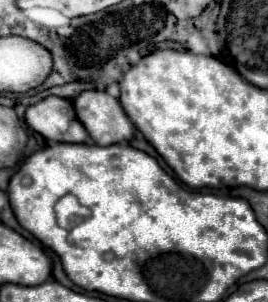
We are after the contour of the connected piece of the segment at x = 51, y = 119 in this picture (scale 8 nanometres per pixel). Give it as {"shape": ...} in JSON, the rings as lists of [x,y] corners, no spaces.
{"shape":[[[47,96],[29,106],[25,122],[47,142],[89,142],[85,126],[81,126],[73,104],[65,98]]]}

